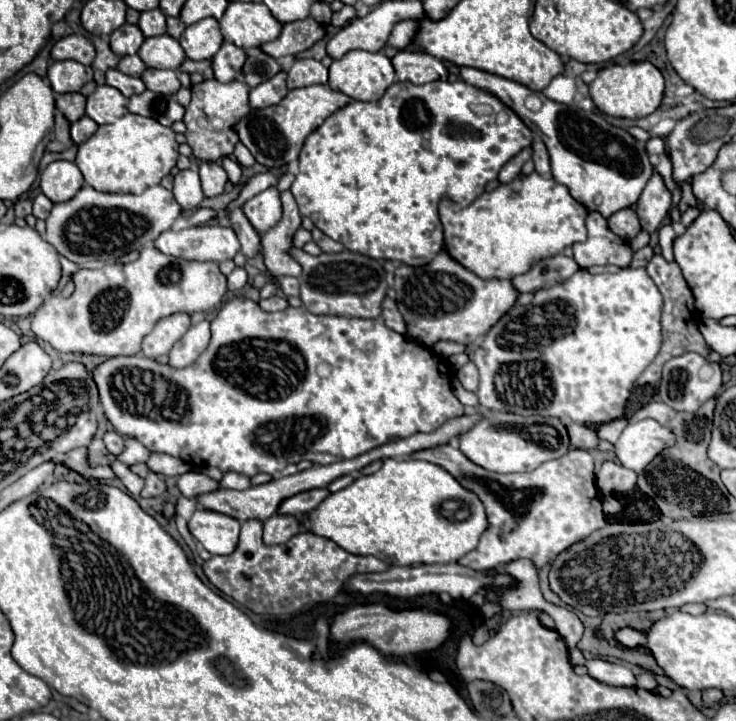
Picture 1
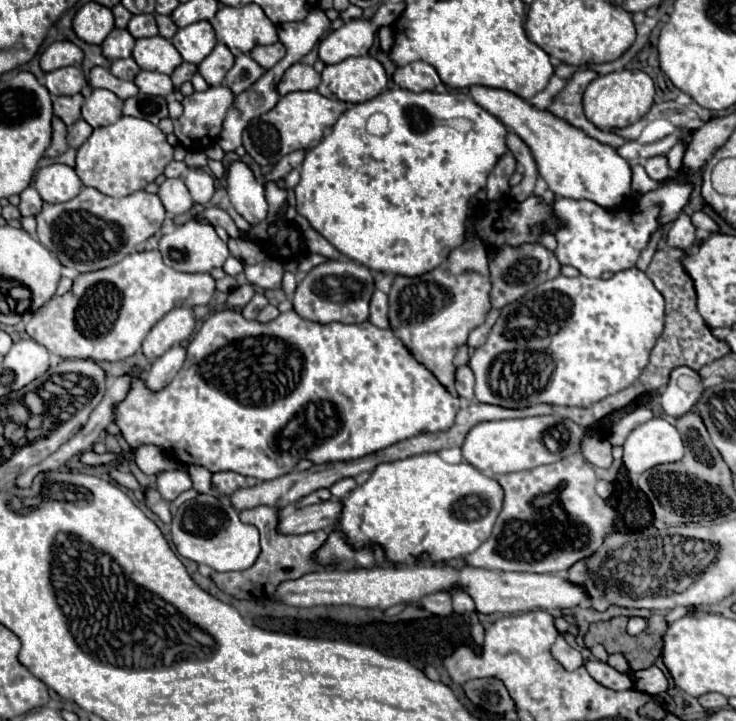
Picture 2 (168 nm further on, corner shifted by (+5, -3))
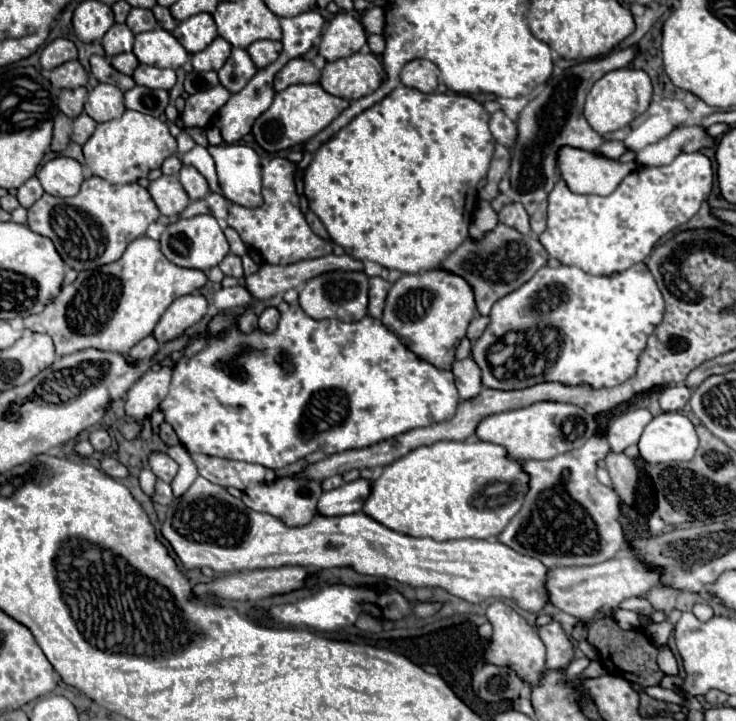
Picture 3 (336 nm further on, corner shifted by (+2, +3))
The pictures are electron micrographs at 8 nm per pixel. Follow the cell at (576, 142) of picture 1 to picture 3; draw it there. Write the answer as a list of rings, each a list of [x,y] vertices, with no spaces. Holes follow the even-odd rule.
[[[561,146],[557,152],[557,166],[571,192],[607,196],[636,169],[636,162],[625,164],[597,152]]]

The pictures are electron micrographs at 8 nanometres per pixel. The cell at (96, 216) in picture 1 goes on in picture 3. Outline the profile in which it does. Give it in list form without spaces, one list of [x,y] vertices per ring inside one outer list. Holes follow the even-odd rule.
[[[91,176],[81,190],[71,198],[43,194],[29,208],[29,228],[53,240],[59,256],[73,270],[95,270],[123,256],[125,248],[139,236],[145,236],[147,226],[159,218],[159,208],[147,188],[139,184],[113,186],[103,178]]]

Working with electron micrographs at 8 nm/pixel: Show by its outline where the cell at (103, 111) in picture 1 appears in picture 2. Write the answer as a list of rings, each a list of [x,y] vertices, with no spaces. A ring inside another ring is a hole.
[[[94,90],[82,106],[82,118],[92,126],[114,124],[122,116],[122,100],[110,90]]]

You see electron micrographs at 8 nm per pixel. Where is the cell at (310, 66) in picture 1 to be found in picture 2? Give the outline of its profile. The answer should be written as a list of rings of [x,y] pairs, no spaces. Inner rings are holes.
[[[298,62],[284,72],[278,84],[278,92],[280,96],[284,96],[294,90],[316,90],[318,84],[320,84],[320,74],[312,66]]]

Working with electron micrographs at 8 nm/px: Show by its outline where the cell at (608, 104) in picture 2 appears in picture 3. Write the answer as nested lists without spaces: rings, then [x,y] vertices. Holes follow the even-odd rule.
[[[619,68],[619,70],[607,72],[601,80],[593,84],[593,88],[587,94],[585,118],[599,134],[615,132],[627,126],[629,122],[633,122],[639,114],[643,114],[649,108],[651,94],[653,94],[653,86],[647,72],[633,70],[633,68]]]

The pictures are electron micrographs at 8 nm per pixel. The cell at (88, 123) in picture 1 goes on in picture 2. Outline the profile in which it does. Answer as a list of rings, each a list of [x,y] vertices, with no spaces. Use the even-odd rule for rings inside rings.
[[[78,120],[70,132],[68,132],[68,146],[72,148],[78,148],[80,144],[86,142],[86,138],[92,134],[92,126],[86,122],[86,120]]]

